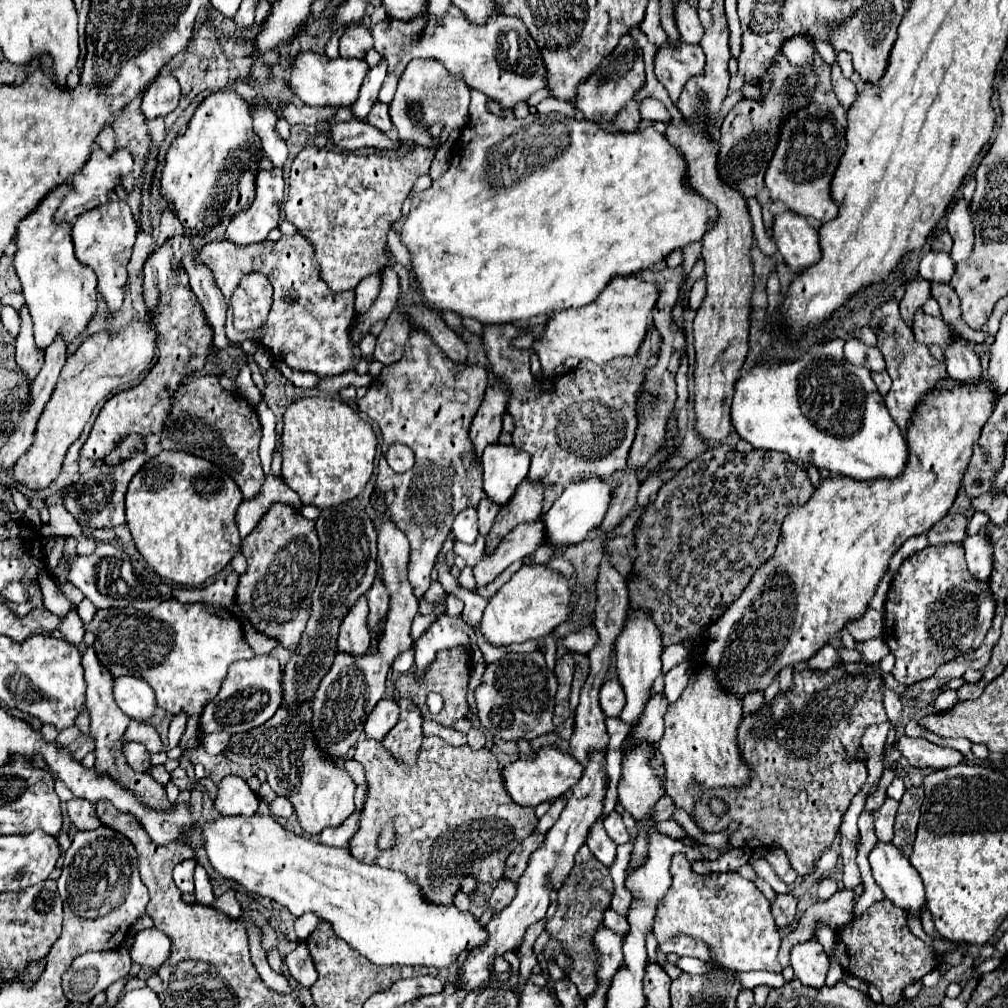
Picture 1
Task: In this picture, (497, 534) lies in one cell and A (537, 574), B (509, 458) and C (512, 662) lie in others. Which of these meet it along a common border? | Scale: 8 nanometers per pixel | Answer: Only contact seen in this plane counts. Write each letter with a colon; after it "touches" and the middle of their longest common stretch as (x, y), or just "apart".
A: apart
B: touches (514, 494)
C: apart

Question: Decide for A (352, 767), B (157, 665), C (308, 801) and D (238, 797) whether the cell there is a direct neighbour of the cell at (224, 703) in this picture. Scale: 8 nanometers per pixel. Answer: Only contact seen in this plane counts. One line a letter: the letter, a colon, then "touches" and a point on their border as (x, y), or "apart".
A: apart
B: touches (218, 690)
C: touches (259, 725)
D: apart

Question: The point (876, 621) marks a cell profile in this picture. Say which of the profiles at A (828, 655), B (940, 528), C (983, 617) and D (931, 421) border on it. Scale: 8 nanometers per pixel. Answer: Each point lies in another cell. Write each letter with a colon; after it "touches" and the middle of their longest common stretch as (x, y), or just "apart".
A: apart
B: apart
C: touches (883, 624)
D: touches (855, 618)

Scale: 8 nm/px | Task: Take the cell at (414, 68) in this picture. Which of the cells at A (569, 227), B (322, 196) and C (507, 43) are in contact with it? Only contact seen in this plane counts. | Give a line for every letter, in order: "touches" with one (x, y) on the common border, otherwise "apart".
A: touches (468, 106)
B: touches (426, 147)
C: touches (441, 64)

